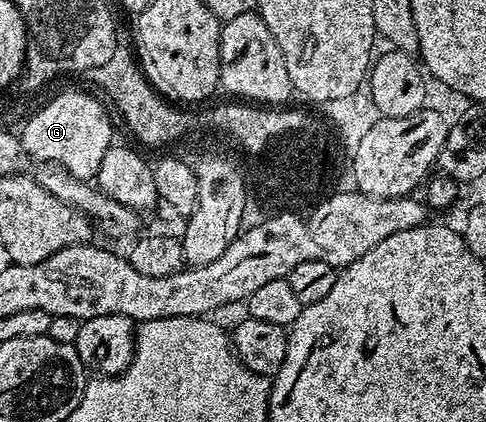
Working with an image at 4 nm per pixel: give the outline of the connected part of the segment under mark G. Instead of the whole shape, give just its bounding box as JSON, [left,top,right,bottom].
[20,91,115,180]

